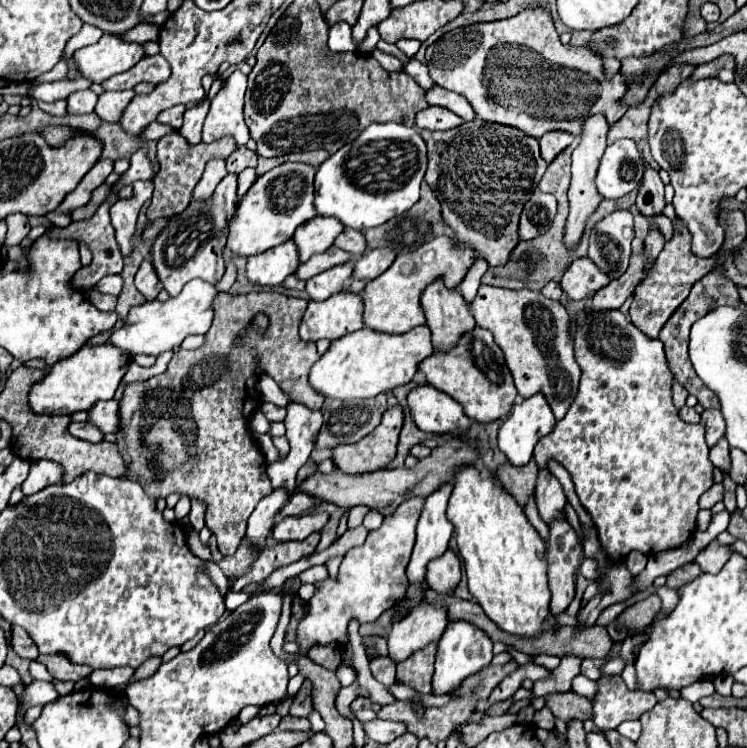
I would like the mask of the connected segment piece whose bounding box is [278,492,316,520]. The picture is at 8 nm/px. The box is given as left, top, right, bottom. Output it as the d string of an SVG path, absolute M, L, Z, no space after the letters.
M294 492L294 494L288 498L284 510L278 512L278 516L280 516L280 520L286 518L286 516L298 516L298 514L304 514L306 508L312 508L314 504L316 504L316 500L314 500L312 496L308 496L308 494L300 494L300 492Z

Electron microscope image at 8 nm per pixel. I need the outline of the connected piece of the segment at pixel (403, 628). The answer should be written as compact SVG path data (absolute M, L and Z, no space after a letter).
M422 604L410 616L396 622L388 634L388 656L402 662L430 642L438 642L448 626L444 608Z

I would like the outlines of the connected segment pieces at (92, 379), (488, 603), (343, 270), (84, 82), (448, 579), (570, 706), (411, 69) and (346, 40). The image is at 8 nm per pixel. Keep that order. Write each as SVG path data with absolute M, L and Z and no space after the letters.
M110 344L84 346L74 356L64 358L44 374L44 380L36 382L28 392L28 406L36 414L72 414L78 410L88 410L98 400L112 400L114 392L126 372L130 358Z
M460 466L454 470L448 520L456 532L458 550L468 576L468 590L484 608L488 618L508 634L540 634L550 612L546 546L526 518L524 508L516 504L514 496L504 492L502 484L496 484L494 476L484 478L476 466Z
M348 262L348 264L332 268L332 270L326 270L318 276L312 276L306 282L306 292L310 294L310 298L314 302L330 298L336 292L342 292L346 280L352 276L352 268L354 268L354 262Z
M79 77L76 80L60 80L46 82L36 86L34 90L30 90L30 96L34 96L36 100L44 100L44 102L54 102L60 98L66 98L68 94L78 90L90 88L93 83L90 80Z
M448 550L444 552L444 556L428 564L428 576L426 576L428 588L438 594L452 594L460 582L460 572L462 566L458 556L452 550Z
M572 690L548 694L548 696L544 696L544 700L546 700L546 706L552 710L552 714L562 722L568 722L572 718L586 720L592 716L590 700Z
M410 58L408 60L408 64L406 64L406 72L424 88L424 90L428 90L428 88L432 88L432 78L428 76L428 68L426 68L426 64L420 64L416 58Z
M340 22L330 26L330 38L328 38L328 46L334 52L346 52L346 50L356 50L356 44L352 40L352 32L350 26Z

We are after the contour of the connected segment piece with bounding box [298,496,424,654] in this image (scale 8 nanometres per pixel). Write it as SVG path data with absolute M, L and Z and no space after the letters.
M418 496L400 504L394 516L386 516L382 526L378 530L372 530L362 546L352 548L344 556L338 572L338 582L326 578L316 584L318 592L308 602L308 616L298 624L298 644L302 646L302 654L306 654L312 644L344 644L350 618L372 622L406 594L406 566L414 548L416 524L422 508L424 498Z

